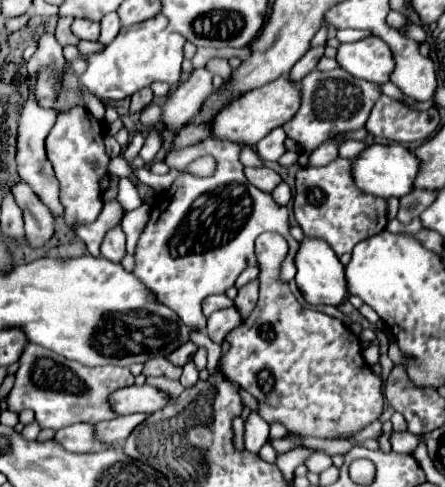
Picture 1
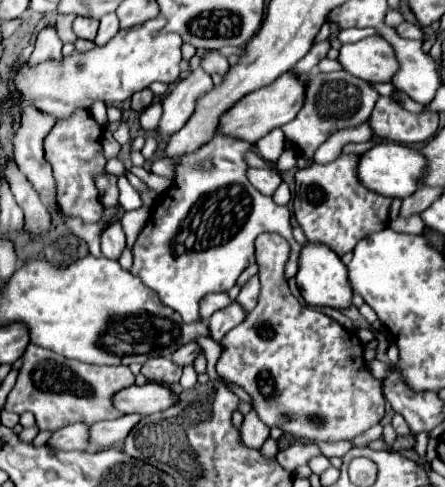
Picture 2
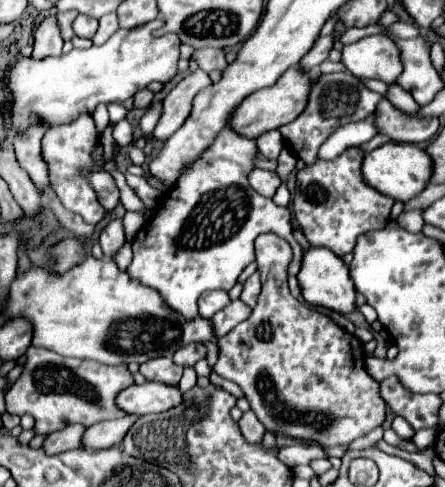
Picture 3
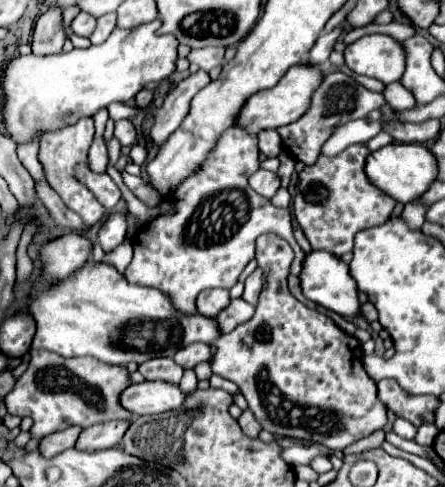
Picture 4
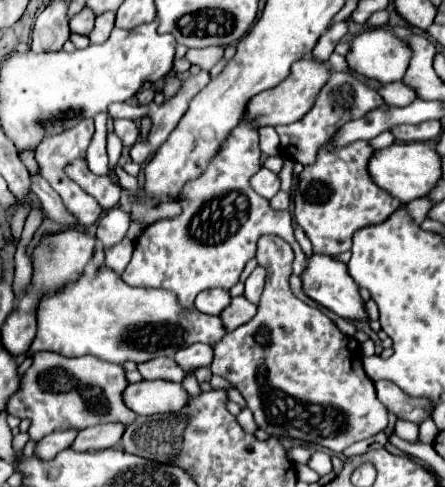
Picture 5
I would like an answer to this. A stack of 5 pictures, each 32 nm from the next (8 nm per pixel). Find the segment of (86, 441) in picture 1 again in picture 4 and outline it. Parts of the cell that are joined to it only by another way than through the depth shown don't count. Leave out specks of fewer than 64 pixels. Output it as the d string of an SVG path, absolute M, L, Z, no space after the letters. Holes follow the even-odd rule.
M72 426L72 428L60 430L60 432L48 434L48 436L44 436L44 438L40 440L38 452L40 452L42 456L52 458L52 456L56 456L56 454L60 454L60 452L64 452L64 450L68 450L68 448L74 448L76 438L78 438L80 432L82 432L82 428Z

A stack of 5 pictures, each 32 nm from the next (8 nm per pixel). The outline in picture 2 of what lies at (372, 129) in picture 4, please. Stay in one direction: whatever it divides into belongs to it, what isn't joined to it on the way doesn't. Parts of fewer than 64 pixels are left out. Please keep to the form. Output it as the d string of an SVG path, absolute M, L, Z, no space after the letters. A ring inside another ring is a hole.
M368 122L358 124L358 128L342 128L336 130L318 150L314 156L314 162L332 162L342 154L342 148L350 142L368 142L372 140L372 128L368 128Z

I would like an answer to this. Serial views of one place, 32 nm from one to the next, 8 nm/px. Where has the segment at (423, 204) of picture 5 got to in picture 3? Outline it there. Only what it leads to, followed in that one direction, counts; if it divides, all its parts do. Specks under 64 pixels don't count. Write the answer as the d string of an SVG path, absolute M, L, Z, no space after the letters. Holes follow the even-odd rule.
M412 210L403 212L396 221L404 229L412 233L418 233L422 231L422 228L425 224L423 217L423 210Z

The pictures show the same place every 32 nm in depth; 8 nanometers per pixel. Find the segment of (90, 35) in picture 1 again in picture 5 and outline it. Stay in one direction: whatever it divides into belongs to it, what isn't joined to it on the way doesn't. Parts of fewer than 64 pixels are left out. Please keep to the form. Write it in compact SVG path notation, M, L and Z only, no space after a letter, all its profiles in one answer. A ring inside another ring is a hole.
M82 8L72 20L70 20L70 30L78 32L78 34L90 34L94 28L94 12L90 8Z

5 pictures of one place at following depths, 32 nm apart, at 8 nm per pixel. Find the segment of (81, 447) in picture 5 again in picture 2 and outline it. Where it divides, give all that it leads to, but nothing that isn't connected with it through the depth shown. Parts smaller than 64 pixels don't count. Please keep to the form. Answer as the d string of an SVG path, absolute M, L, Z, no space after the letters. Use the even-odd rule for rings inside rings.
M132 414L128 418L116 418L108 422L96 422L90 426L90 444L94 448L110 448L116 444L122 444L132 426L140 420L140 414Z

